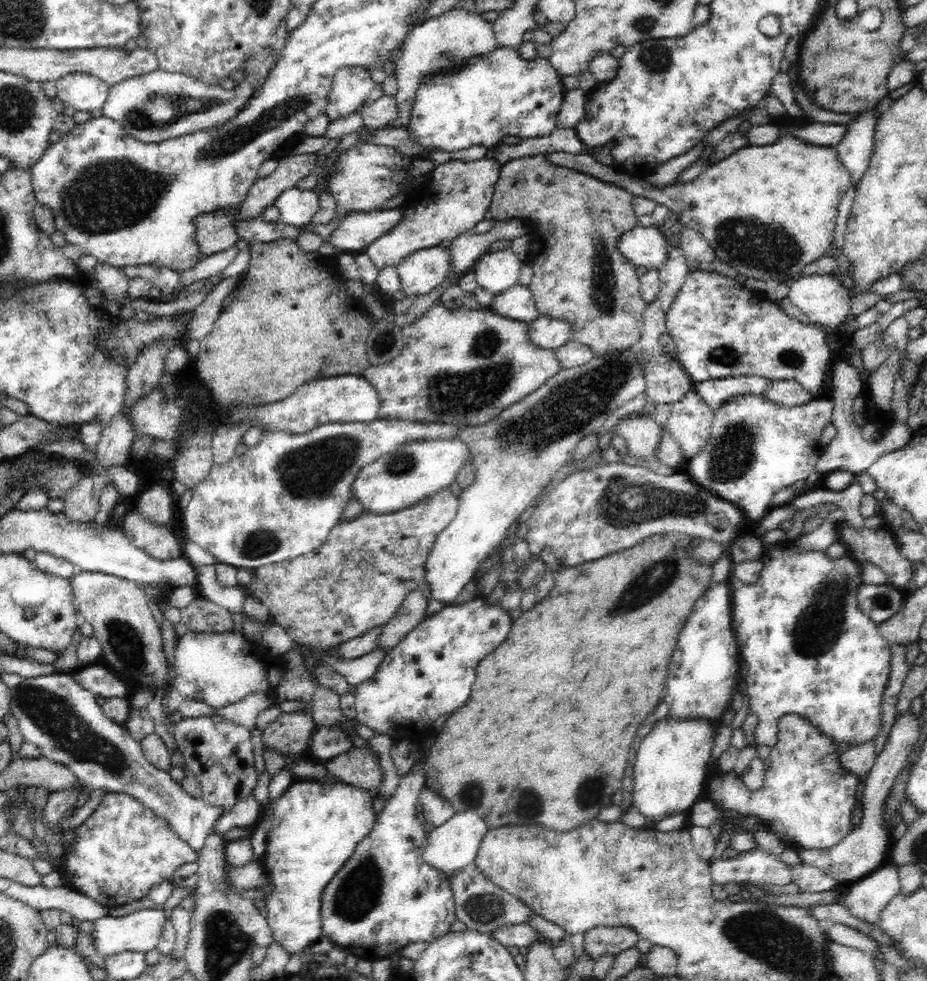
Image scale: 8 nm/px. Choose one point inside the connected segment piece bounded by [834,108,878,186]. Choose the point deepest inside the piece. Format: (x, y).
(854, 150)

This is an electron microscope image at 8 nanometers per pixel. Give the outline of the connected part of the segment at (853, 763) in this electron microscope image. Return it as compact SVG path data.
M883 735L881 737L874 736L872 740L866 740L862 744L845 748L841 754L839 766L843 770L847 770L847 774L851 774L852 776L860 778L866 776L875 763L883 743L883 738Z

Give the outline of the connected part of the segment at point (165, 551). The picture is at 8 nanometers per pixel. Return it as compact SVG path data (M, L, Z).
M136 508L125 513L122 530L130 542L156 560L174 560L183 555L183 545L167 526L144 520Z

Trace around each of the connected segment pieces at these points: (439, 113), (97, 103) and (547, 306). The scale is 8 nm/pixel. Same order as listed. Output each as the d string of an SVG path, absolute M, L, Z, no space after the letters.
M504 46L470 58L460 68L426 76L416 90L407 130L423 148L451 153L478 145L489 149L500 145L503 136L544 137L557 130L565 91L549 59L522 59L518 48Z
M72 73L56 81L57 97L64 106L84 112L101 109L110 87L103 80L84 73Z
M534 154L532 156L514 158L514 160L510 160L502 165L493 199L489 206L493 218L498 221L521 218L529 225L530 250L525 262L530 263L530 267L534 269L532 280L528 287L532 291L534 304L538 307L538 316L549 316L568 321L571 324L573 332L570 341L578 341L582 345L590 347L594 356L608 355L608 352L624 352L628 348L633 348L640 340L644 326L643 312L649 304L642 298L640 292L640 275L636 273L635 266L630 264L630 261L617 251L618 239L625 232L628 232L636 226L637 216L632 208L632 198L634 198L634 194L628 192L626 189L620 188L618 185L610 184L593 176L588 176L586 173L578 172L572 168L564 168L563 166L552 164L546 160L545 154Z

